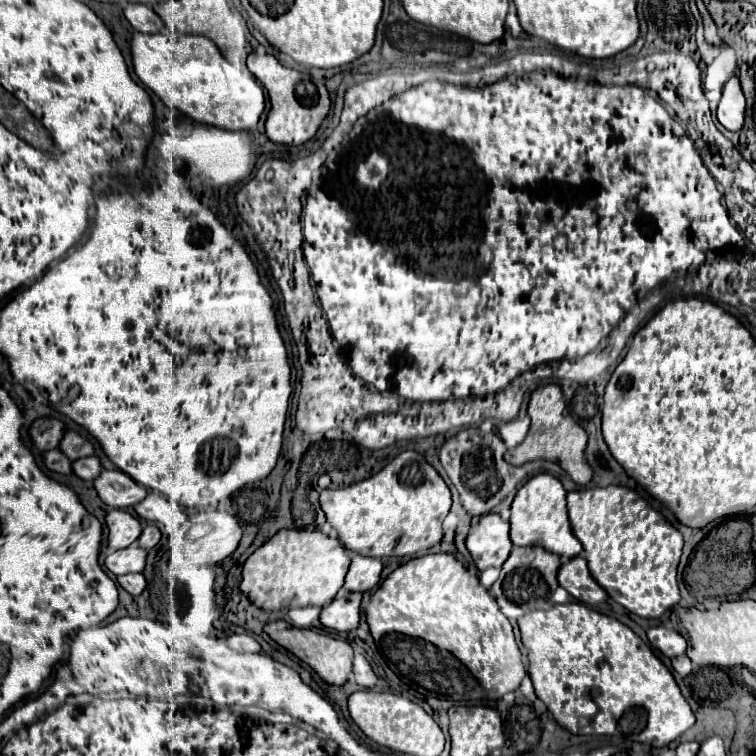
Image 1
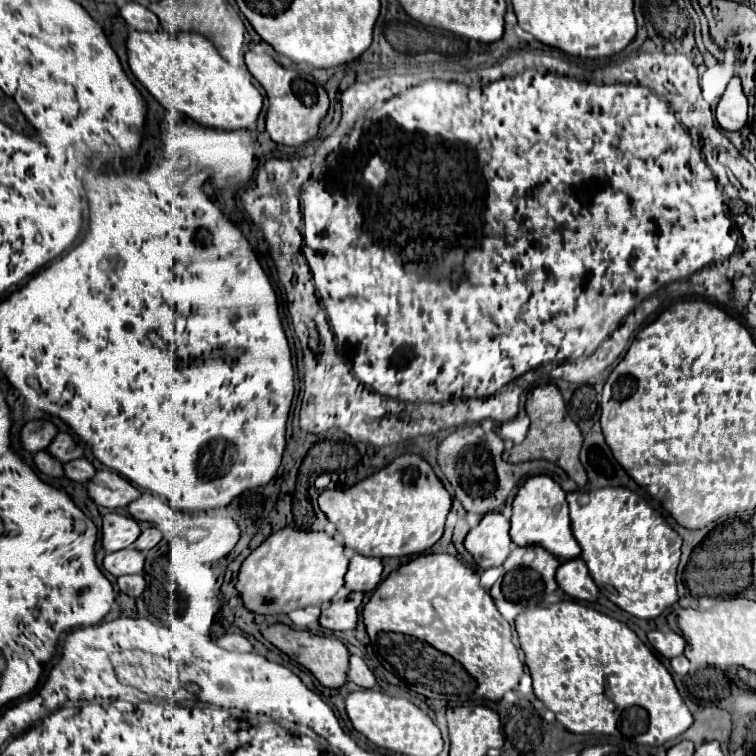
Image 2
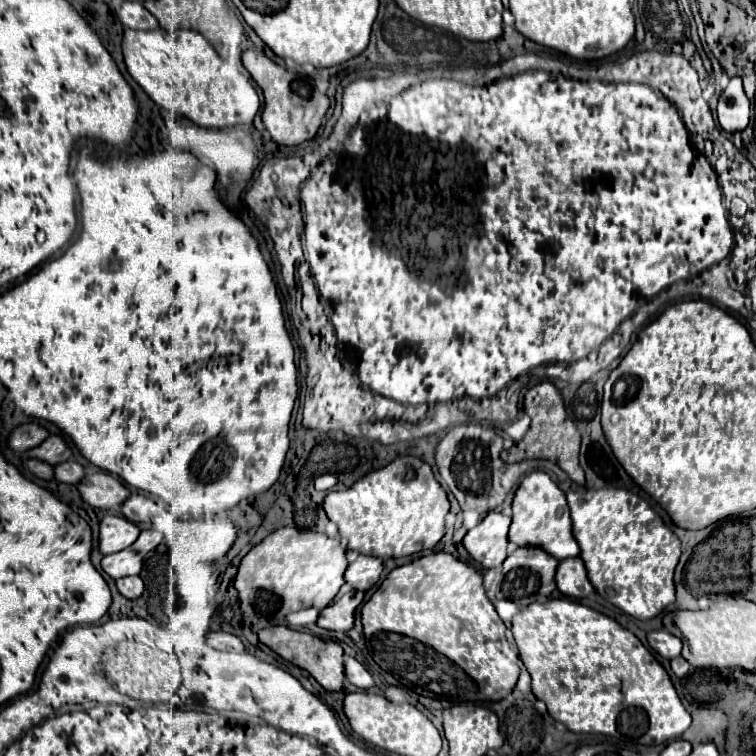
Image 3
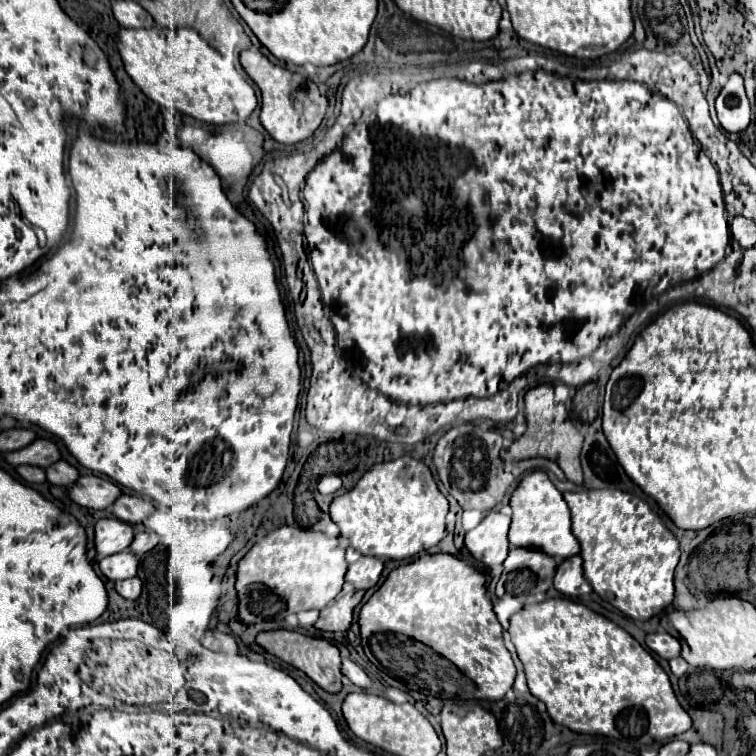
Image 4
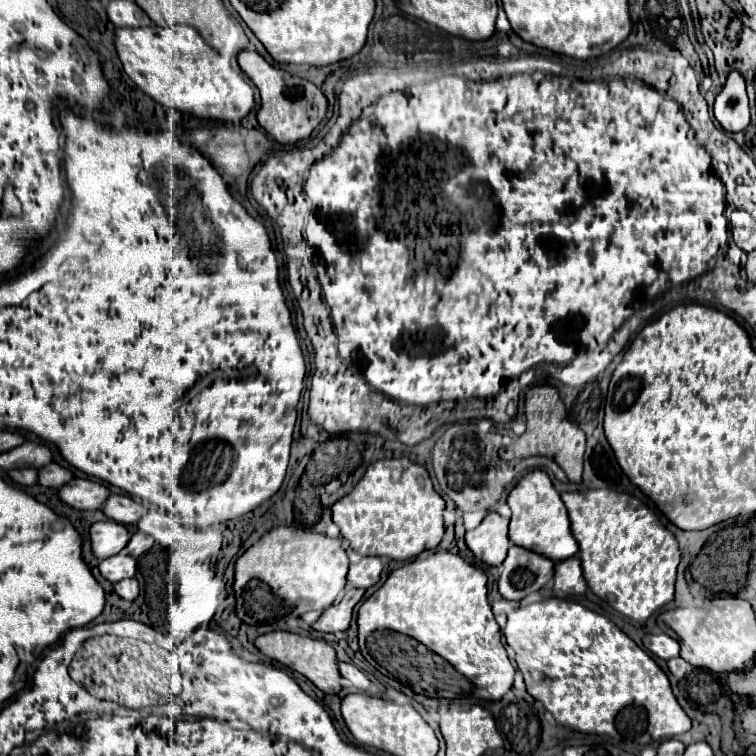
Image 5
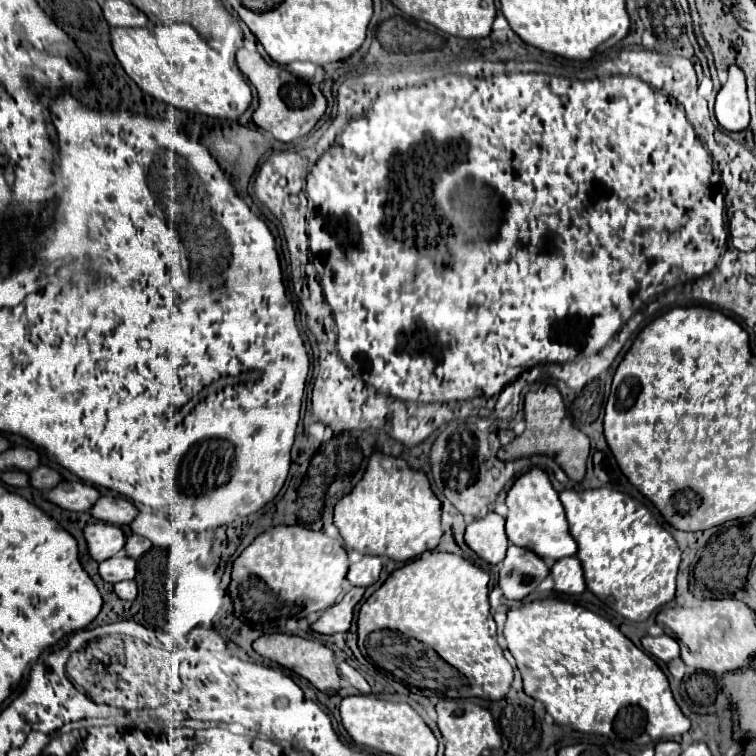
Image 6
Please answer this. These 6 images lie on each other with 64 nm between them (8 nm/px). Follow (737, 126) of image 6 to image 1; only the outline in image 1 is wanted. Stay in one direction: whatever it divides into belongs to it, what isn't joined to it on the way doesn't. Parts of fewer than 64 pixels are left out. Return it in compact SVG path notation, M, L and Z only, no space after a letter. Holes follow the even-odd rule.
M730 78L722 90L722 100L718 104L718 122L730 132L738 132L744 124L744 108L746 100L740 88L738 78Z

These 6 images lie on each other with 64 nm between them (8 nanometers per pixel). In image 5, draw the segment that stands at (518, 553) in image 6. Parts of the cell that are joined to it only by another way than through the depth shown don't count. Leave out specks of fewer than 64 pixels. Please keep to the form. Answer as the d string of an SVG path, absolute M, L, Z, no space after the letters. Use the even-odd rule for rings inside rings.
M510 546L498 582L498 592L506 600L520 600L538 592L554 576L554 562L532 550Z

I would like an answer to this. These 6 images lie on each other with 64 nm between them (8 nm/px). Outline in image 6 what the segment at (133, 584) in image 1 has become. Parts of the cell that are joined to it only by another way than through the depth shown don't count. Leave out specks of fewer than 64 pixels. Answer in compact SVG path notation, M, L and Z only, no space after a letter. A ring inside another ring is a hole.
M124 580L114 584L114 592L122 598L122 600L134 600L136 598L136 582L134 580Z

